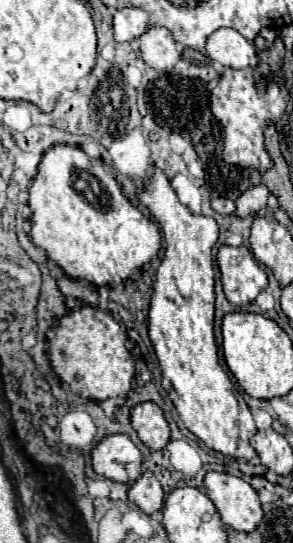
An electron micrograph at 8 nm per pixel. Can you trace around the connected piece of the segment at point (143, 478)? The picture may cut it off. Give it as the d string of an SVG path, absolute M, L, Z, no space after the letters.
M142 471L138 483L132 483L128 487L128 499L136 503L144 513L156 515L164 505L164 491L150 471Z

